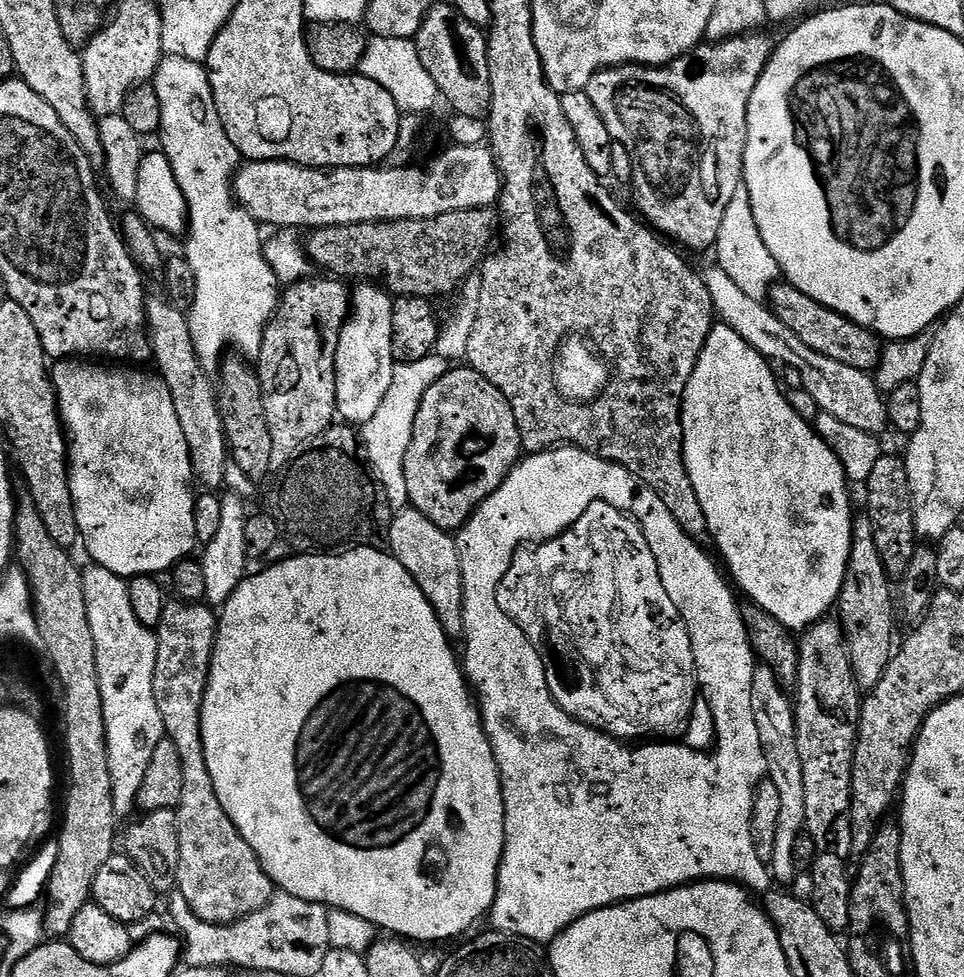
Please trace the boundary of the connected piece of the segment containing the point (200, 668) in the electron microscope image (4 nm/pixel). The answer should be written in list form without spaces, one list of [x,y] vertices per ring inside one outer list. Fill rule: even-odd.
[[[176,598],[165,603],[162,622],[154,631],[158,642],[158,658],[154,666],[154,698],[158,702],[158,714],[162,714],[167,739],[172,740],[177,748],[182,764],[182,796],[179,807],[175,809],[180,861],[174,875],[174,884],[188,901],[189,910],[202,922],[233,924],[266,907],[274,897],[274,885],[272,879],[264,872],[260,859],[246,842],[246,838],[242,838],[226,810],[222,810],[222,802],[218,802],[210,770],[206,770],[200,715],[204,705],[204,691],[208,689],[212,651],[218,643],[218,616],[207,603],[185,603]]]

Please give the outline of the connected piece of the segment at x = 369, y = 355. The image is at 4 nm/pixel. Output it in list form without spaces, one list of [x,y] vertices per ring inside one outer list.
[[[357,283],[350,292],[350,315],[336,347],[336,410],[341,421],[352,426],[370,422],[394,378],[392,364],[392,301],[383,287]]]

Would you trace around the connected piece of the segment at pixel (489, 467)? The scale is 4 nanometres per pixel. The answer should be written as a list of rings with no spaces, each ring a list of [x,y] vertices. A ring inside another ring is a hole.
[[[453,367],[425,390],[414,418],[412,441],[405,454],[409,505],[419,510],[434,526],[445,530],[463,529],[477,506],[504,481],[513,464],[522,456],[518,428],[506,398],[474,369],[461,367]]]

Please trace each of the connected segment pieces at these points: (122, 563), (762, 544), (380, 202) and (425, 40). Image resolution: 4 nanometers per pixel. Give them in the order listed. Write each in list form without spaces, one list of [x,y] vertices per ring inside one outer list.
[[[84,358],[58,360],[50,368],[68,441],[68,481],[83,547],[88,547],[99,567],[121,578],[152,578],[160,574],[156,572],[167,573],[198,548],[194,530],[194,506],[198,500],[192,497],[191,452],[166,382],[159,375],[144,371],[148,370],[109,366]]]
[[[720,322],[712,327],[706,342],[696,359],[694,370],[684,387],[680,401],[680,434],[684,469],[690,480],[690,486],[698,498],[698,506],[706,520],[708,536],[716,543],[720,556],[724,559],[723,567],[737,589],[741,588],[752,599],[755,607],[761,608],[768,616],[774,617],[783,628],[803,630],[825,619],[828,612],[840,599],[840,591],[844,585],[844,575],[848,569],[848,558],[852,553],[852,512],[848,506],[848,488],[844,485],[844,464],[822,439],[816,435],[813,427],[784,401],[780,388],[774,377],[768,373],[769,361],[754,347],[748,345],[730,325]]]
[[[482,144],[449,147],[421,169],[412,166],[318,169],[283,160],[247,161],[233,177],[233,195],[257,223],[281,229],[304,226],[306,230],[434,218],[452,211],[487,209],[495,205],[499,201],[501,183],[491,150]]]
[[[446,2],[429,9],[414,37],[415,54],[434,80],[439,95],[448,99],[451,110],[458,116],[487,117],[492,106],[492,87],[488,69],[488,41],[477,25],[461,16]]]

